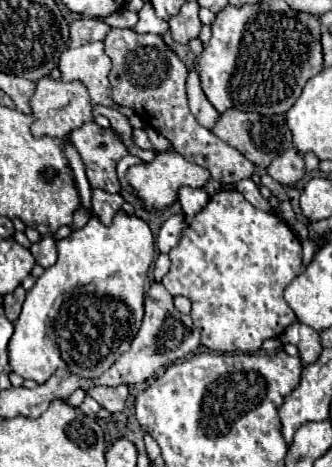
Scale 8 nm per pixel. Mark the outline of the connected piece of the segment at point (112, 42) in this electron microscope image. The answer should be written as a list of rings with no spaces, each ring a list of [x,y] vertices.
[[[112,28],[104,44],[106,54],[112,58],[112,70],[108,78],[112,84],[114,104],[134,110],[156,132],[170,140],[178,154],[198,166],[208,168],[212,178],[220,184],[236,184],[244,178],[252,178],[256,166],[250,164],[250,160],[246,160],[236,148],[214,136],[208,128],[200,126],[198,120],[192,116],[184,88],[188,70],[184,62],[176,56],[176,52],[172,52],[160,36]]]

